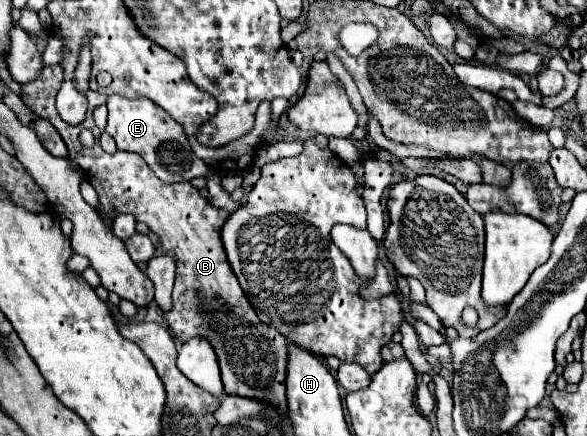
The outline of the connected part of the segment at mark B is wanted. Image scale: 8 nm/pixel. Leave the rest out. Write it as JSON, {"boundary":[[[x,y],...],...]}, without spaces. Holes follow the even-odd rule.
{"boundary":[[[47,66],[43,68],[41,76],[35,82],[23,84],[23,102],[39,116],[49,120],[57,132],[61,134],[61,138],[65,140],[67,148],[69,148],[69,160],[79,164],[91,186],[97,190],[99,194],[99,202],[103,208],[103,214],[109,218],[117,218],[119,214],[133,214],[137,222],[145,222],[151,232],[155,232],[161,240],[161,252],[173,256],[175,266],[177,266],[177,276],[175,276],[175,286],[173,286],[173,310],[165,312],[165,318],[169,322],[169,328],[173,330],[175,338],[179,338],[181,342],[187,342],[191,336],[205,336],[213,348],[215,354],[219,358],[219,366],[221,366],[221,378],[223,378],[223,386],[227,394],[239,394],[239,396],[251,396],[255,400],[263,400],[265,404],[275,404],[275,408],[279,408],[279,412],[287,412],[287,400],[285,400],[285,370],[287,370],[287,340],[285,336],[281,336],[277,330],[269,330],[267,324],[263,324],[255,310],[251,308],[247,296],[243,294],[235,274],[231,272],[231,266],[227,262],[225,256],[225,248],[219,236],[219,230],[223,228],[229,212],[215,208],[209,204],[209,200],[205,200],[197,188],[193,188],[189,182],[177,182],[177,184],[165,184],[161,182],[151,168],[141,160],[141,156],[137,154],[127,154],[127,152],[115,152],[115,154],[107,154],[103,152],[103,148],[99,146],[99,128],[93,122],[93,106],[89,106],[89,114],[85,118],[85,122],[81,122],[79,126],[69,126],[67,122],[63,122],[57,114],[55,99],[58,91],[64,81],[63,69],[61,66]],[[83,128],[89,128],[95,136],[95,144],[91,148],[83,148],[83,144],[79,142],[79,134]]]}

